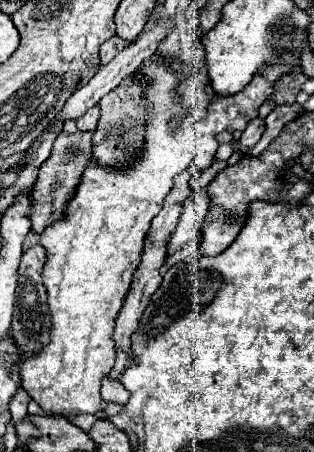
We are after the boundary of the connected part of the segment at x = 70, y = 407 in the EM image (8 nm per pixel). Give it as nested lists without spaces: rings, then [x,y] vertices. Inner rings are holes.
[[[158,54],[146,60],[138,70],[138,74],[152,80],[152,86],[148,86],[146,90],[146,102],[144,102],[144,106],[150,112],[146,144],[142,150],[144,154],[128,170],[106,170],[90,162],[84,170],[82,182],[74,198],[66,206],[64,220],[54,222],[40,234],[40,246],[44,246],[48,252],[48,262],[44,266],[42,280],[48,290],[52,332],[50,332],[50,344],[42,348],[42,352],[20,362],[20,376],[28,396],[34,402],[38,402],[46,412],[52,412],[56,416],[76,416],[82,412],[96,414],[100,410],[100,404],[102,404],[100,384],[104,374],[112,370],[114,358],[116,358],[114,340],[112,340],[112,322],[120,312],[120,302],[124,302],[124,294],[128,294],[128,282],[132,282],[132,274],[140,264],[140,246],[144,246],[144,234],[148,234],[148,226],[152,218],[160,212],[160,204],[164,202],[166,194],[172,188],[172,178],[184,172],[188,166],[195,169],[193,177],[198,178],[212,165],[212,158],[218,150],[216,136],[224,130],[244,130],[246,124],[258,116],[258,108],[264,104],[264,100],[274,92],[274,86],[256,74],[254,80],[240,94],[214,96],[206,116],[198,118],[198,116],[192,116],[186,106],[180,104],[178,96],[174,94],[178,76],[166,70]],[[172,116],[182,118],[176,132],[172,132],[170,128]]]

